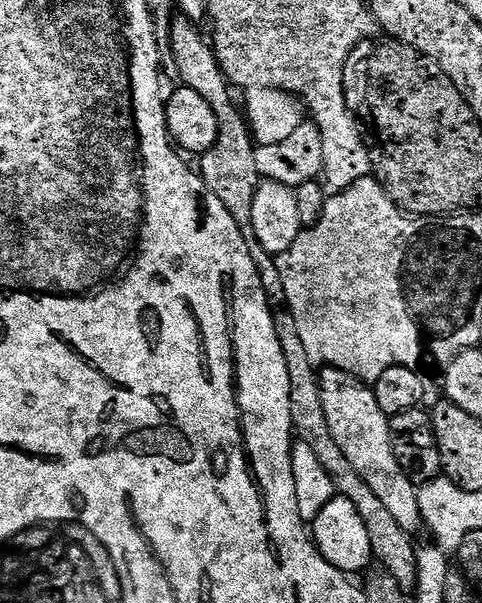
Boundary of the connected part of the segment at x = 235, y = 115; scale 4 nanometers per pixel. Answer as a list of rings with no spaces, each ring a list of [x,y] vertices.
[[[176,16],[176,19],[172,22],[172,27],[168,30],[168,42],[172,45],[172,62],[176,65],[177,72],[180,73],[179,81],[183,85],[189,86],[194,92],[198,92],[198,96],[202,96],[202,100],[206,100],[206,104],[210,104],[210,108],[218,120],[218,136],[211,148],[205,154],[199,155],[198,162],[200,162],[200,166],[198,165],[198,173],[204,179],[204,183],[210,188],[210,192],[214,192],[214,196],[218,196],[218,200],[222,200],[222,204],[226,204],[226,212],[230,212],[230,216],[234,216],[234,220],[250,248],[250,256],[258,268],[258,276],[268,294],[268,301],[271,302],[273,311],[275,311],[274,317],[278,340],[282,344],[282,352],[286,356],[286,368],[290,372],[290,412],[292,413],[292,425],[295,433],[298,435],[299,441],[310,444],[310,448],[314,448],[314,456],[318,456],[318,464],[322,464],[322,468],[326,468],[326,472],[332,477],[332,483],[336,485],[337,495],[350,500],[350,504],[354,504],[354,508],[358,508],[358,516],[362,516],[362,524],[366,524],[366,532],[370,535],[370,548],[372,549],[373,559],[377,563],[381,562],[384,565],[383,573],[395,580],[401,587],[415,587],[416,556],[418,552],[416,548],[412,548],[413,535],[409,531],[403,530],[398,524],[398,520],[394,520],[394,516],[390,516],[390,512],[382,505],[382,500],[378,500],[378,496],[374,496],[374,492],[370,492],[370,484],[366,484],[362,480],[362,476],[358,476],[358,472],[354,472],[354,468],[350,468],[350,460],[346,460],[346,456],[342,456],[338,444],[334,444],[334,436],[330,436],[330,428],[326,424],[326,414],[322,412],[320,380],[317,371],[314,369],[314,363],[306,356],[306,348],[302,344],[302,339],[298,337],[298,328],[294,328],[294,316],[285,308],[284,289],[282,288],[280,273],[276,267],[276,258],[271,254],[267,254],[262,248],[262,244],[258,244],[258,240],[254,236],[252,209],[254,208],[256,189],[260,187],[262,181],[262,175],[260,175],[260,170],[262,170],[261,163],[254,160],[254,152],[257,145],[251,130],[248,129],[247,117],[242,113],[241,107],[237,103],[236,106],[232,103],[234,90],[228,78],[220,71],[215,49],[209,44],[205,35],[204,38],[200,35],[199,30],[197,23],[191,22],[189,18],[183,16]]]

